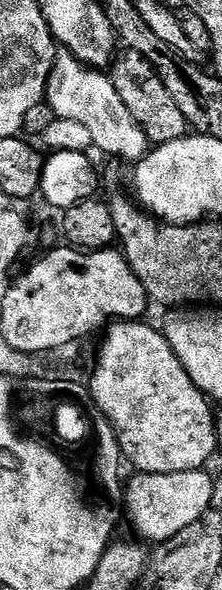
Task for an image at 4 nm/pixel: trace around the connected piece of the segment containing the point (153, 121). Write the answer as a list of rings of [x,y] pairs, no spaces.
[[[127,50],[122,54],[123,57],[120,55],[114,61],[109,75],[117,94],[121,94],[121,102],[125,102],[129,114],[133,114],[133,118],[137,118],[141,130],[145,130],[148,141],[152,145],[158,146],[177,142],[181,137],[188,135],[189,125],[185,114],[181,114],[177,102],[173,102],[169,90],[165,90],[161,78],[157,78],[153,66],[149,66],[149,62],[145,62],[145,58],[141,58],[141,54],[136,52]]]

